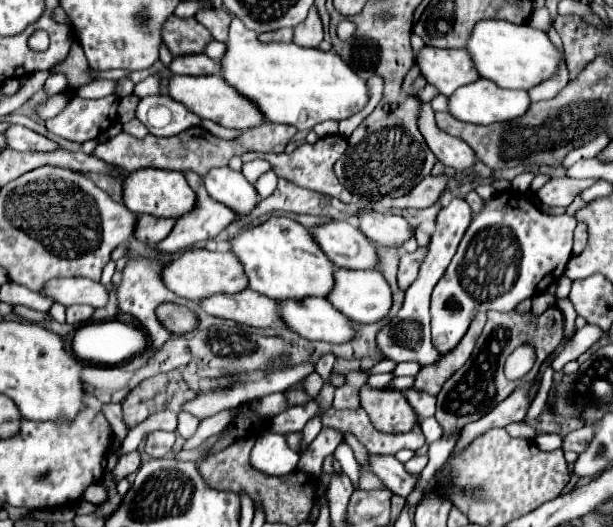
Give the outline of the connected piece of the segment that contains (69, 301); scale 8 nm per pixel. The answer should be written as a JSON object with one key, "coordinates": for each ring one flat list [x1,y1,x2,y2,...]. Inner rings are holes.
{"coordinates":[[71,277,71,279,51,279,45,287,43,295,53,297,57,303,69,307,75,303,87,303,91,307,107,307,109,291,87,277]]}

